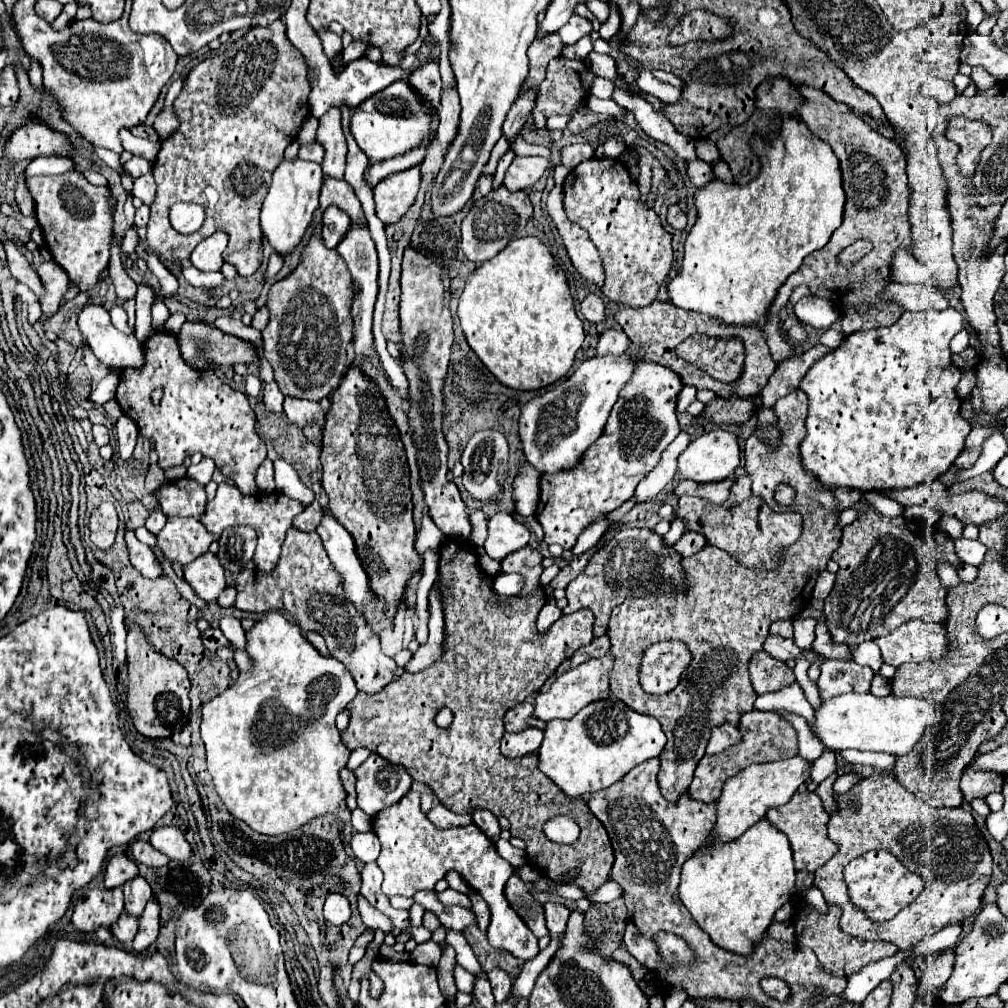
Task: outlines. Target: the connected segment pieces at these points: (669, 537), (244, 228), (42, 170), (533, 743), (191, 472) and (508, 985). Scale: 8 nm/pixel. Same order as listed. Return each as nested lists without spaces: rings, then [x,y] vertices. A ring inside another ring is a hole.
[[[676,518],[676,520],[672,520],[672,526],[670,526],[668,534],[662,536],[662,540],[664,540],[664,544],[670,548],[670,546],[672,546],[684,532],[686,532],[686,530],[684,530],[684,522],[682,522],[680,518]]]
[[[282,20],[264,28],[252,28],[224,54],[204,60],[188,72],[182,92],[174,100],[174,110],[180,118],[180,130],[162,144],[152,168],[156,180],[156,200],[152,204],[146,236],[150,250],[170,262],[186,260],[204,238],[212,236],[216,230],[222,230],[230,238],[224,252],[224,262],[232,264],[240,276],[252,276],[258,270],[262,264],[260,210],[266,190],[270,188],[272,172],[276,170],[278,162],[282,162],[286,146],[298,136],[302,122],[310,116],[310,82],[306,80],[306,72],[306,60],[288,40]],[[174,202],[196,202],[204,206],[206,220],[202,228],[188,236],[178,234],[168,220],[168,210]]]
[[[46,156],[46,158],[36,158],[28,164],[26,168],[26,176],[36,176],[36,174],[58,174],[58,166],[60,172],[72,170],[74,162],[62,156]]]
[[[528,728],[520,734],[506,732],[502,738],[502,754],[508,758],[518,758],[522,754],[536,752],[542,744],[542,738],[544,738],[544,732],[536,730],[536,728]]]
[[[205,457],[200,464],[196,464],[196,466],[192,464],[192,466],[188,468],[188,476],[206,486],[206,484],[211,481],[215,468],[216,465],[214,461],[211,458]]]
[[[494,968],[488,972],[488,982],[492,986],[492,994],[494,994],[496,1004],[504,1002],[512,990],[512,976],[500,968]]]

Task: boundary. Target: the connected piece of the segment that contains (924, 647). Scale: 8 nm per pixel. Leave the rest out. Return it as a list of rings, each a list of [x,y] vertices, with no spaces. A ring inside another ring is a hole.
[[[910,620],[892,630],[886,636],[880,636],[874,640],[882,652],[884,664],[900,666],[906,662],[922,662],[922,660],[938,660],[948,654],[948,640],[946,640],[946,628],[944,624],[926,624],[922,620]]]

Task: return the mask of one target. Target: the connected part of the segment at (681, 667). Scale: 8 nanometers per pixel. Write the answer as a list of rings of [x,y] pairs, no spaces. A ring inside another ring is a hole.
[[[682,640],[648,646],[640,662],[640,686],[648,694],[666,694],[678,686],[682,672],[690,666],[690,652]]]

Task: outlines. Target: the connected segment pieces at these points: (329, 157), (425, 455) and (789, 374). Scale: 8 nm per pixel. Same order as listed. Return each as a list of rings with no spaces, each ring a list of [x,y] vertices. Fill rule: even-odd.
[[[328,110],[320,118],[318,136],[316,140],[324,146],[326,156],[322,162],[322,170],[328,176],[344,178],[344,166],[346,166],[346,136],[342,132],[342,120],[340,110]]]
[[[414,248],[404,250],[402,260],[402,370],[410,380],[410,424],[414,428],[414,442],[418,448],[418,468],[424,498],[430,518],[444,532],[448,540],[468,540],[472,526],[466,506],[456,484],[448,480],[448,444],[442,436],[442,386],[448,372],[450,346],[454,340],[450,316],[450,274],[440,264],[432,262]]]
[[[818,344],[814,348],[810,348],[804,354],[798,354],[790,360],[784,360],[782,364],[778,364],[776,372],[770,376],[768,384],[764,386],[764,390],[760,392],[764,396],[764,406],[772,408],[774,402],[786,394],[790,394],[794,388],[798,388],[800,380],[804,378],[804,374],[808,372],[808,368],[820,360],[826,352],[830,352],[826,346]]]

